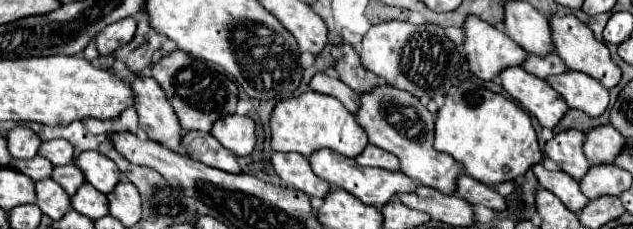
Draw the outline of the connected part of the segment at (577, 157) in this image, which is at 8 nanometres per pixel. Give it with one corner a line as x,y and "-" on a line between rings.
579,130
559,132
545,144
545,156
557,162
559,168
575,180
581,180
587,168
591,168
589,160
583,156
583,132

